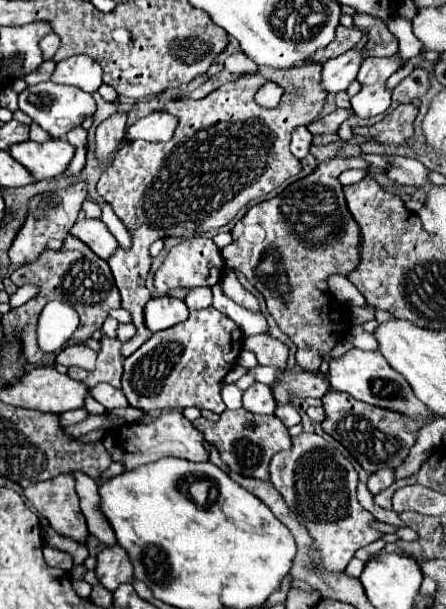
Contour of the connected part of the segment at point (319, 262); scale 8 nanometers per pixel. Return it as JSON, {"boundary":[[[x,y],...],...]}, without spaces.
{"boundary":[[[327,159],[321,161],[307,177],[291,183],[277,197],[253,205],[243,219],[239,219],[231,231],[233,243],[223,247],[223,259],[229,269],[241,271],[249,283],[265,297],[267,311],[277,321],[279,329],[297,345],[297,365],[305,371],[317,373],[323,361],[323,353],[329,353],[337,343],[337,331],[331,323],[331,301],[327,293],[327,277],[331,273],[347,275],[359,263],[359,225],[351,217],[339,173],[353,167],[369,167],[363,159]]]}

